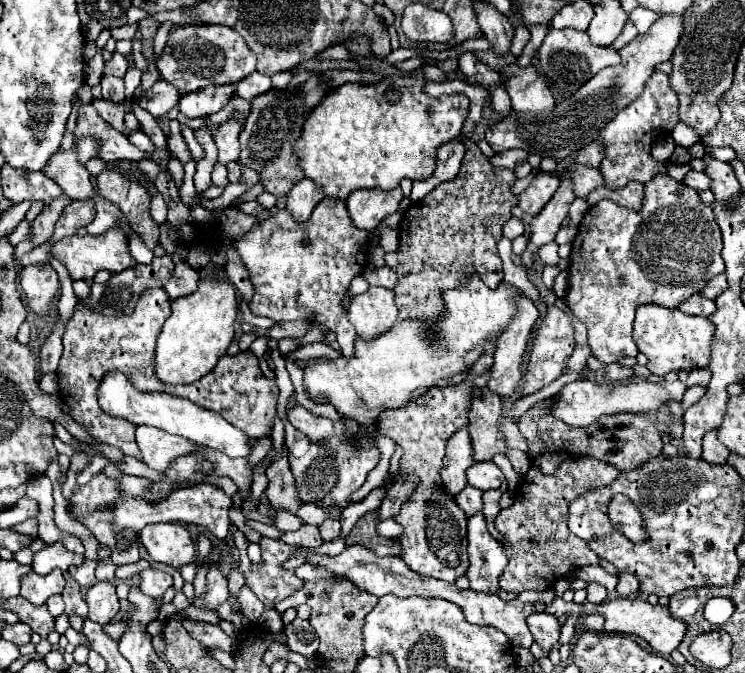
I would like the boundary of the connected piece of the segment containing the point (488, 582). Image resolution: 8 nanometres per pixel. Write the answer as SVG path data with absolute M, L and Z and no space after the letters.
M476 514L468 520L468 572L464 574L470 582L470 590L476 592L498 592L498 576L508 564L504 548L486 528L484 514Z

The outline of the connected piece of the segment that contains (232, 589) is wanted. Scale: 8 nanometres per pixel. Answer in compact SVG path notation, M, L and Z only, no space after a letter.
M234 566L234 568L230 570L227 579L230 596L234 598L234 604L238 606L238 592L240 592L240 589L245 585L245 579L242 572L240 572L240 570L236 570L236 568L238 568L238 566Z

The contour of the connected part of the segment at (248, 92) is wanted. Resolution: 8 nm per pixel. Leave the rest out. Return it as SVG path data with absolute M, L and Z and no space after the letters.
M252 72L250 76L246 76L244 80L238 82L238 88L236 88L236 94L244 100L254 100L256 96L268 92L272 88L270 84L270 76L264 76L260 72Z

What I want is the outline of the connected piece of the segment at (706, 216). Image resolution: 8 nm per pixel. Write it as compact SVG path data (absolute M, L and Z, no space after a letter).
M658 174L648 184L644 184L644 200L638 212L618 206L612 200L600 200L588 208L578 226L578 234L568 258L566 304L588 328L588 344L592 348L592 354L604 364L618 362L626 356L636 356L636 344L632 340L632 322L636 308L650 302L666 308L676 308L680 302L700 292L708 280L724 272L724 260L720 252L722 236L712 208L700 200L696 190L666 174Z

